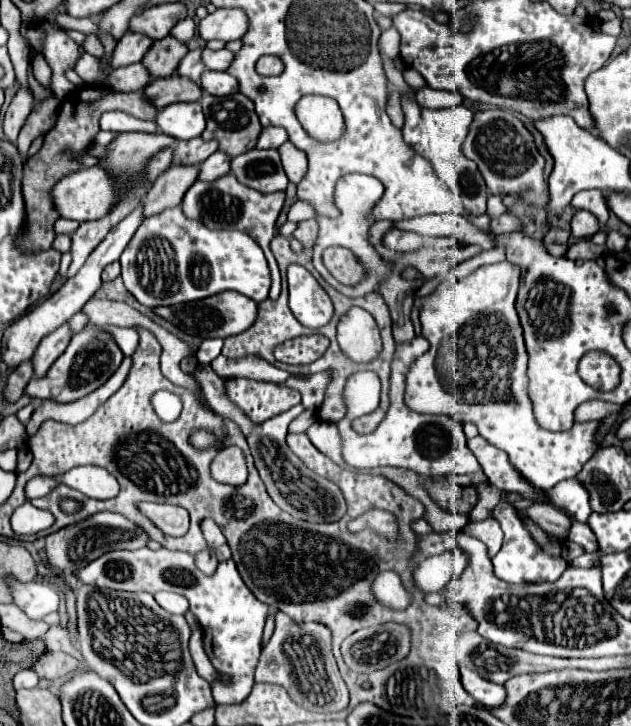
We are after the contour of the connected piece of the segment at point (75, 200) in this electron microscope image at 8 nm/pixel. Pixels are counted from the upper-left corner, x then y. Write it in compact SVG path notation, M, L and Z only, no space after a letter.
M89 167L89 169L73 171L73 173L65 175L63 179L59 179L55 183L55 187L51 189L51 199L53 199L57 213L65 219L75 219L79 223L89 221L89 219L99 219L105 213L109 213L109 209L119 199L115 195L119 195L117 181L101 167Z

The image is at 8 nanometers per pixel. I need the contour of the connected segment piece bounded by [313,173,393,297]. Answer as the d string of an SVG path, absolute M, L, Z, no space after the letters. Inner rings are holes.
M359 173L345 175L345 177L339 179L339 183L337 183L337 187L335 187L335 205L337 205L337 209L341 211L341 215L339 215L337 219L319 217L319 215L315 217L317 223L319 223L319 237L317 237L315 249L313 249L313 251L315 251L315 253L313 253L313 267L321 273L321 277L323 277L331 287L335 287L339 293L343 293L343 295L347 295L347 297L361 297L361 295L367 295L367 293L371 293L371 291L377 291L379 285L381 285L381 281L383 281L383 279L391 273L391 269L393 269L393 265L387 263L387 261L375 251L375 247L373 247L371 241L369 241L369 229L371 229L371 225L375 223L373 219L369 219L369 215L371 215L373 207L379 203L381 197L383 197L383 183L381 183L379 179L375 179L375 177L371 177L371 175L359 175ZM329 245L347 247L347 249L351 249L357 257L361 257L361 261L363 261L365 267L367 267L367 279L361 281L361 283L355 285L355 287L345 287L345 285L341 285L341 283L337 283L337 279L331 277L331 273L325 269L323 259L321 259L323 251L325 251Z

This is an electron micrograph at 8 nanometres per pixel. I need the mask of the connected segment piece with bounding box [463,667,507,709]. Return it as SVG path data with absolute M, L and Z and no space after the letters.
M463 667L463 673L465 671L467 671L467 677L463 677L463 687L477 703L481 703L487 709L493 709L493 707L499 707L505 703L507 691L503 685L491 683L491 681L483 679L479 673Z

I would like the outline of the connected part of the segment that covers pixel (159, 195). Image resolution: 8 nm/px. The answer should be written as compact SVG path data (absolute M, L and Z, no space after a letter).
M173 165L171 169L163 171L145 195L143 217L151 217L163 209L177 207L187 189L197 181L197 175L199 169L187 165Z

